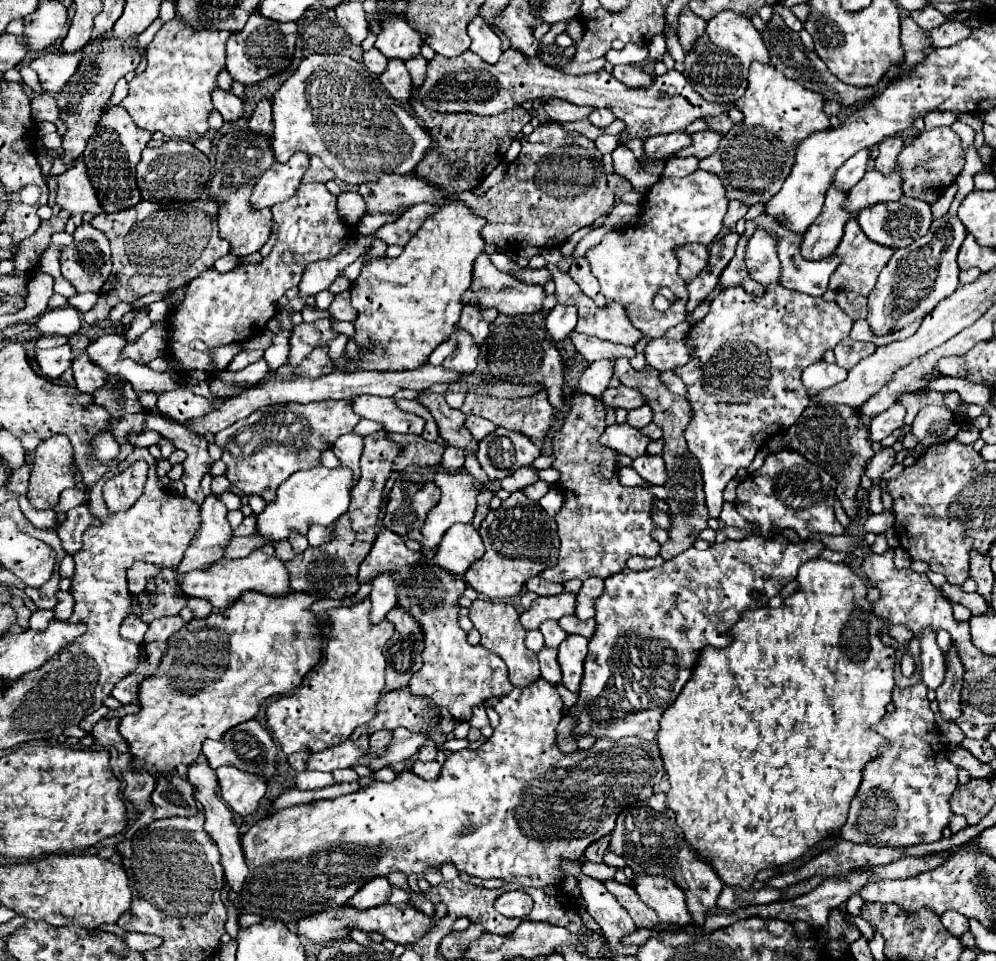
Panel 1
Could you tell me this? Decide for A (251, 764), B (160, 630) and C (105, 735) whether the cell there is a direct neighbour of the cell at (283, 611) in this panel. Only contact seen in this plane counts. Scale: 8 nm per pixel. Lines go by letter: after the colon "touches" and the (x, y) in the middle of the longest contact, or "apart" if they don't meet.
A: touches (223, 734)
B: touches (175, 633)
C: touches (123, 736)

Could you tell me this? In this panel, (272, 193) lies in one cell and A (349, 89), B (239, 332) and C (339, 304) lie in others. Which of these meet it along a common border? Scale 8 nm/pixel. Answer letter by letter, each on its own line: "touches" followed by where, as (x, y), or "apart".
A: touches (292, 155)
B: touches (288, 197)
C: apart

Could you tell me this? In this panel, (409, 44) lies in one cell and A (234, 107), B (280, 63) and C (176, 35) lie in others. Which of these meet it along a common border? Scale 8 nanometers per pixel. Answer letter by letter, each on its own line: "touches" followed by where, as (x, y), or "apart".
A: apart
B: apart
C: apart

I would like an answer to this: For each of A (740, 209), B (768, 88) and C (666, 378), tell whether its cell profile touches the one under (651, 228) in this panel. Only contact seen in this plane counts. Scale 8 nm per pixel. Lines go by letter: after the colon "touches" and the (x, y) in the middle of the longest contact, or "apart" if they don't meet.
A: touches (725, 216)
B: touches (719, 179)
C: apart

